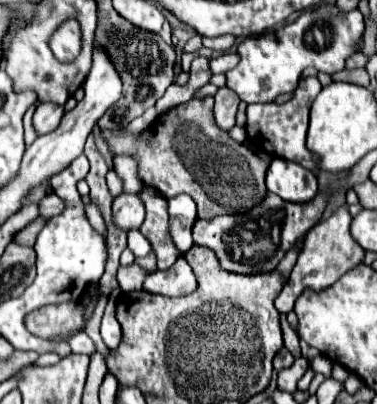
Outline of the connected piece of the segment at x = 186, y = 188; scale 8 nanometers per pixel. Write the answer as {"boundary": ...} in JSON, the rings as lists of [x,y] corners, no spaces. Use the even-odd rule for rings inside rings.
{"boundary":[[[192,99],[178,105],[152,125],[152,137],[138,141],[122,131],[102,131],[114,155],[130,153],[138,157],[138,175],[146,185],[154,185],[166,199],[180,193],[190,195],[198,205],[198,217],[218,213],[244,213],[266,195],[264,175],[268,165],[246,145],[240,145],[218,129],[212,119],[214,99]]]}

